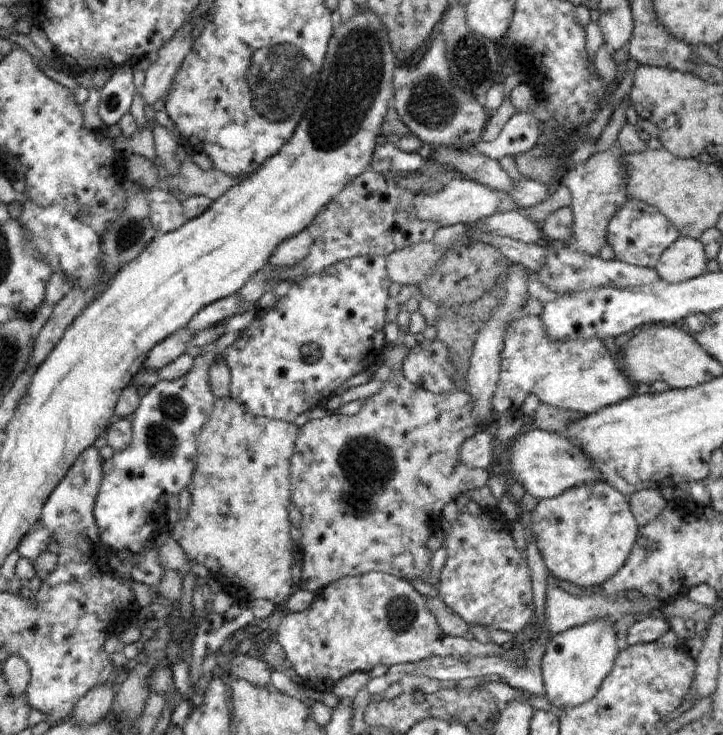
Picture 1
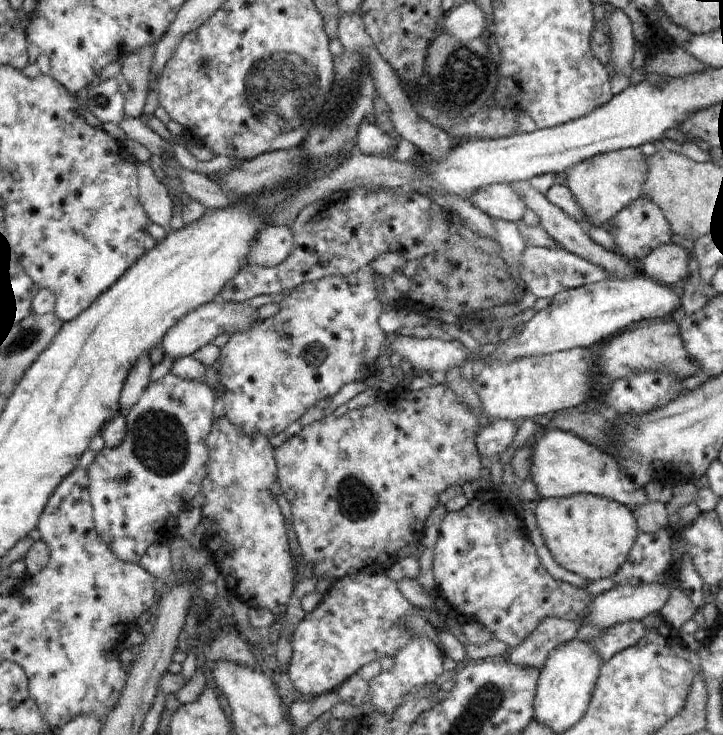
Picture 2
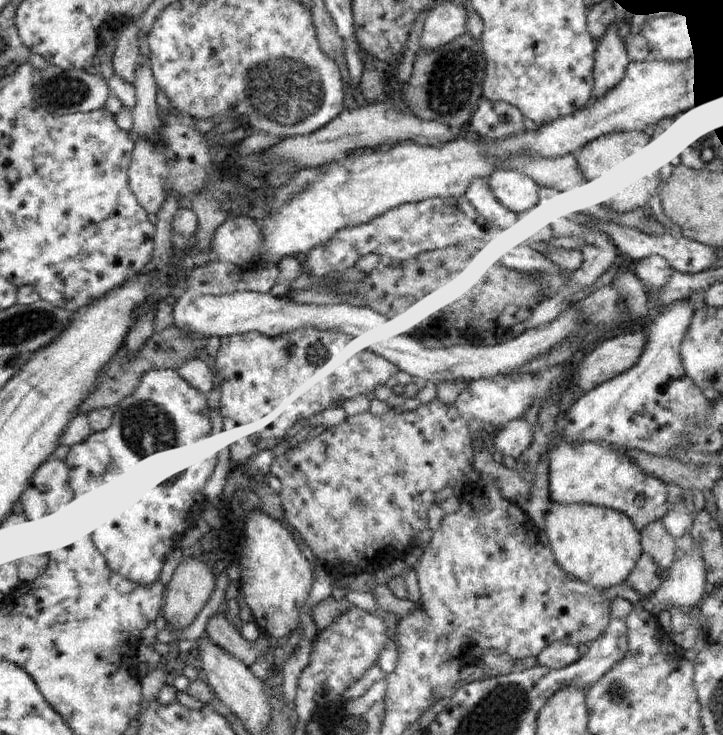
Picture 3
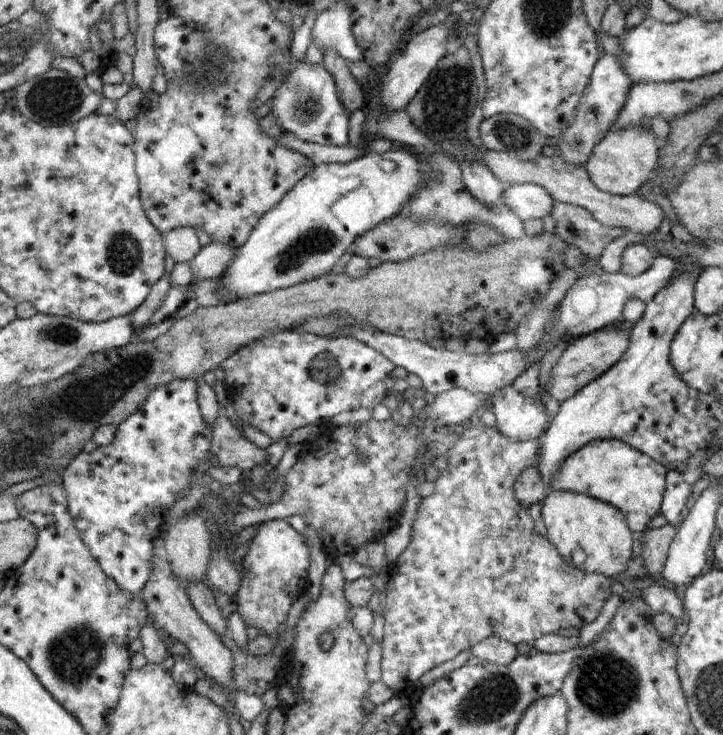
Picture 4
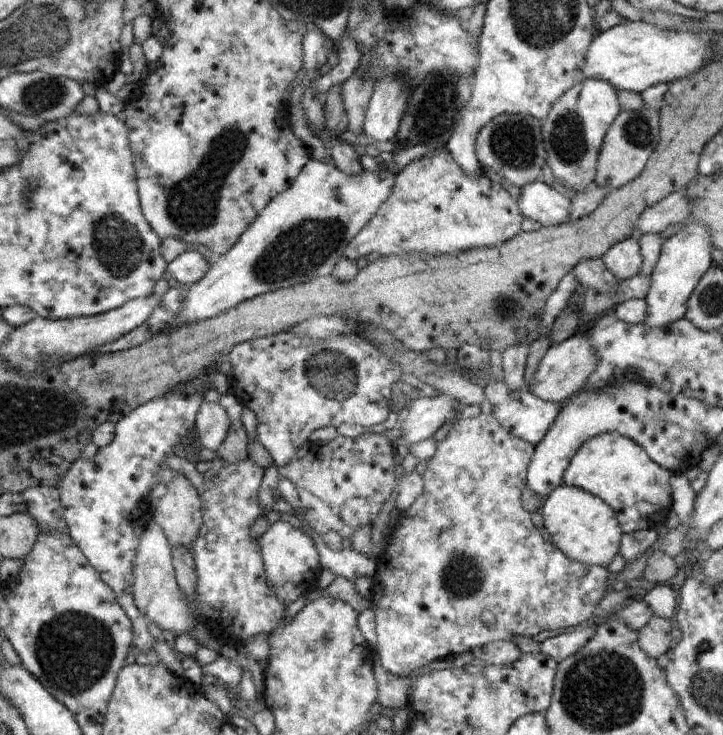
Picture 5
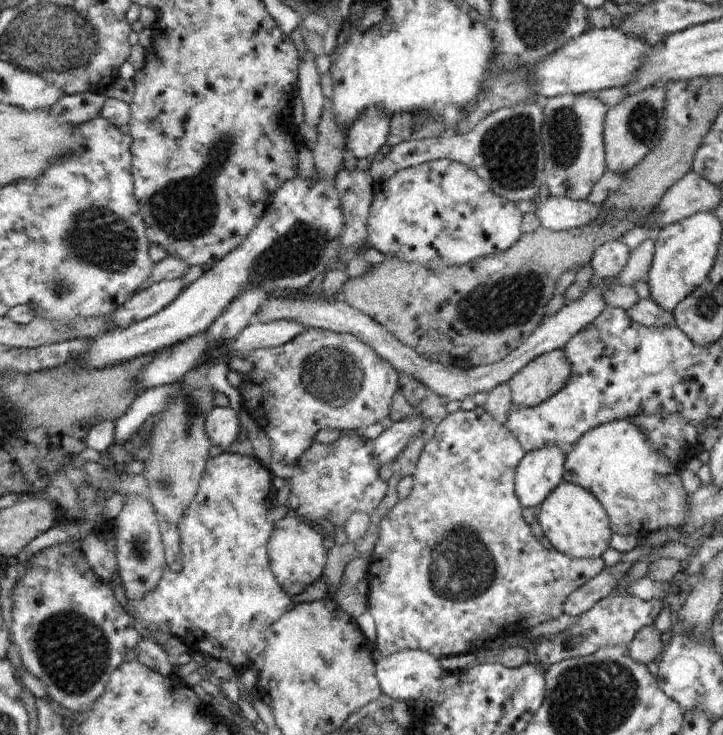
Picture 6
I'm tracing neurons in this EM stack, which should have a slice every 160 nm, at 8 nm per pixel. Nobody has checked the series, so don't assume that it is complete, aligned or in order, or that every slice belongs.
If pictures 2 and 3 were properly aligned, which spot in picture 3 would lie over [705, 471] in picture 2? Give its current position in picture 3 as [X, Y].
[708, 476]

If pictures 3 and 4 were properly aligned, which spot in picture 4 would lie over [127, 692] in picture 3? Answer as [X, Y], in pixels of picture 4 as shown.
[122, 683]

